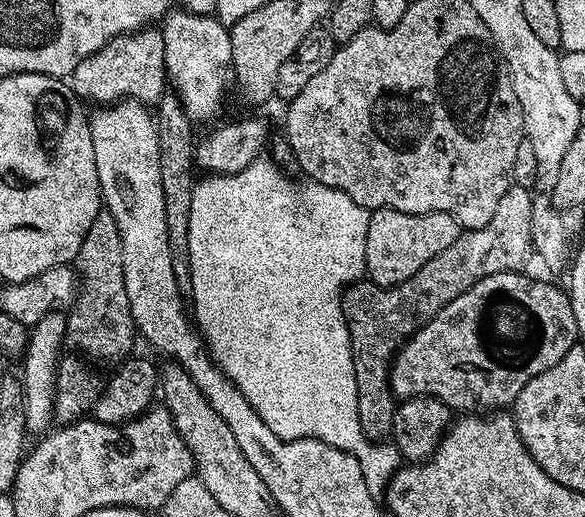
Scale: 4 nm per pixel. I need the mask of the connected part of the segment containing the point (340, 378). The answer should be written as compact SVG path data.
M259 159L251 163L248 167L244 167L239 173L224 173L221 175L210 175L205 179L199 180L194 187L192 195L192 211L190 212L190 234L188 235L188 251L190 252L190 292L189 296L194 297L194 309L192 305L192 317L196 322L197 328L200 330L201 336L204 338L205 344L208 346L209 352L212 354L213 360L219 369L226 374L231 383L244 395L244 399L254 409L256 415L260 415L260 419L268 427L268 431L272 431L282 441L293 441L302 443L309 439L314 443L331 445L332 447L344 451L348 455L352 455L358 460L360 471L364 475L364 479L368 483L368 491L374 498L381 498L381 493L387 492L388 486L391 484L392 478L397 474L400 468L400 454L397 448L381 449L383 446L378 443L372 443L369 437L364 435L364 431L360 427L360 415L358 414L358 396L356 395L356 371L352 367L352 347L350 346L350 336L348 335L348 323L344 319L344 311L342 310L342 291L347 283L353 282L355 279L363 276L366 268L366 256L364 255L364 247L366 246L366 236L368 235L368 223L370 222L370 213L364 207L360 207L360 203L356 203L347 193L340 191L336 187L328 187L321 185L318 181L307 180L306 185L302 185L297 190L293 183L267 159Z

